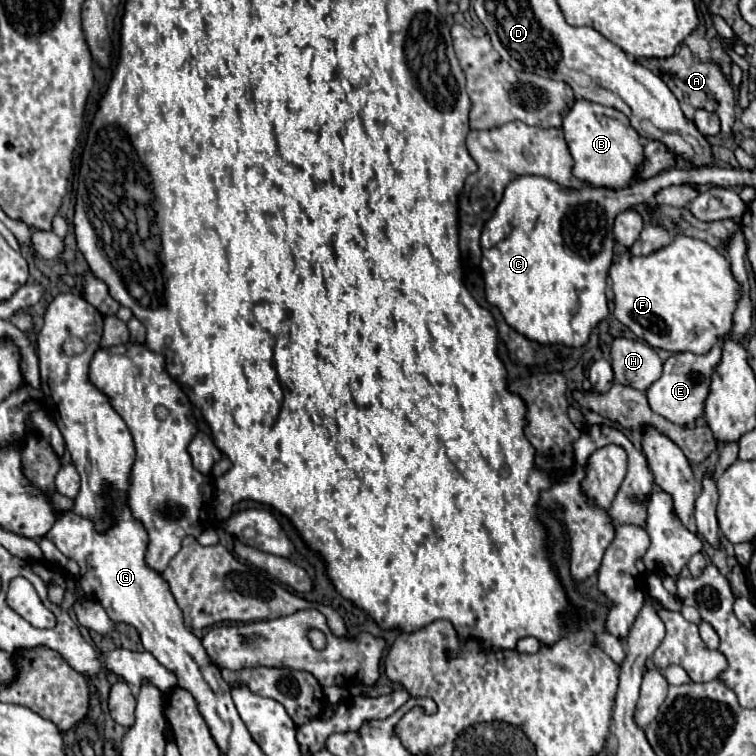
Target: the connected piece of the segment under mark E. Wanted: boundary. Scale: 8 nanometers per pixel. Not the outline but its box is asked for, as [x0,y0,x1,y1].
[647,345,721,425]

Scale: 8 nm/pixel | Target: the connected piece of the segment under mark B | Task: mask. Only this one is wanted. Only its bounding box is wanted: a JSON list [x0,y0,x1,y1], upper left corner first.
[563,99,643,189]

